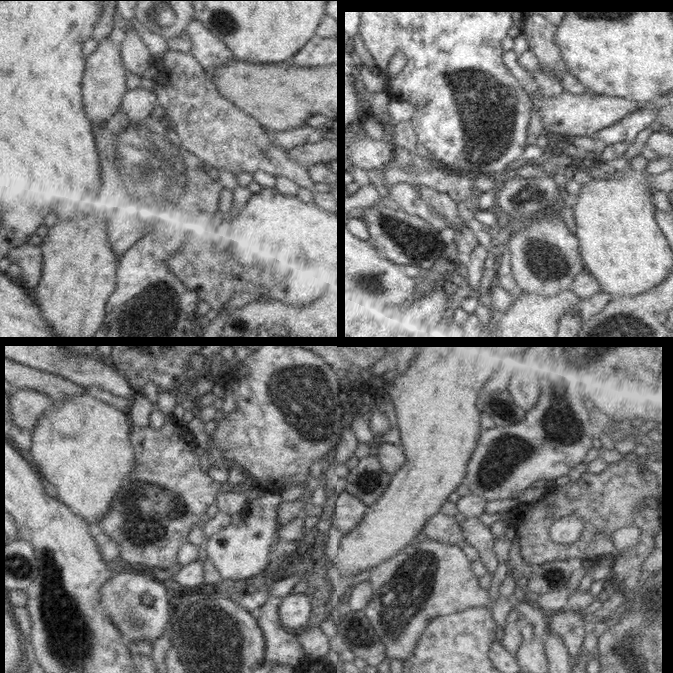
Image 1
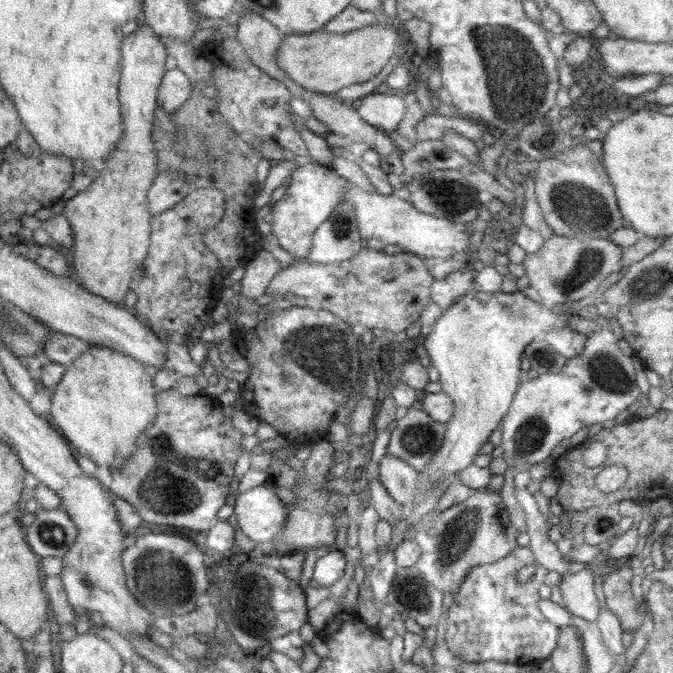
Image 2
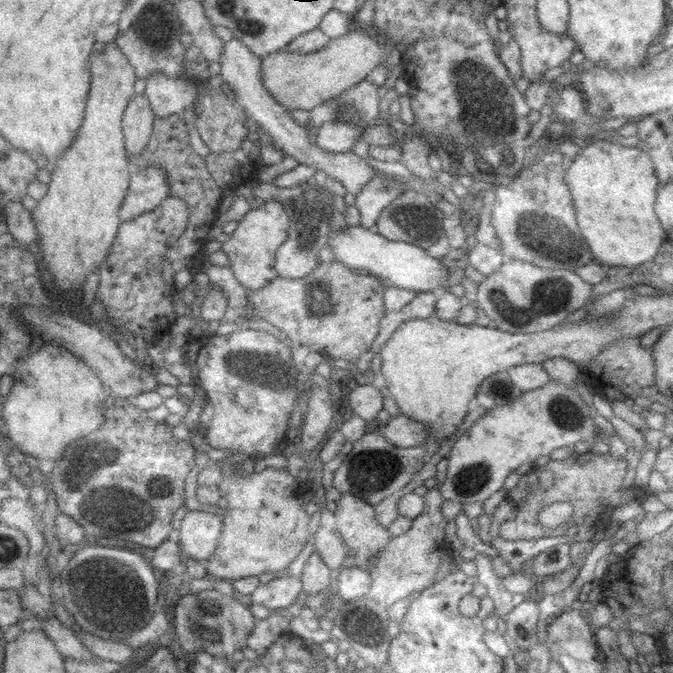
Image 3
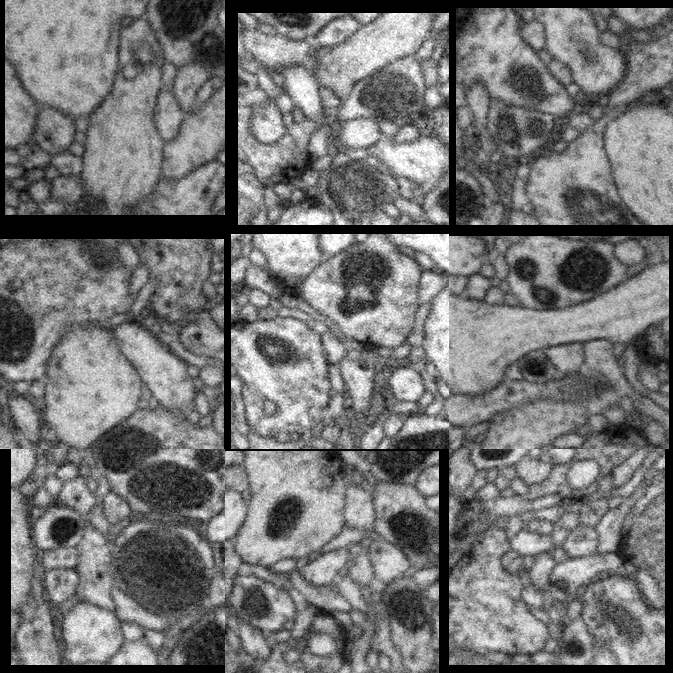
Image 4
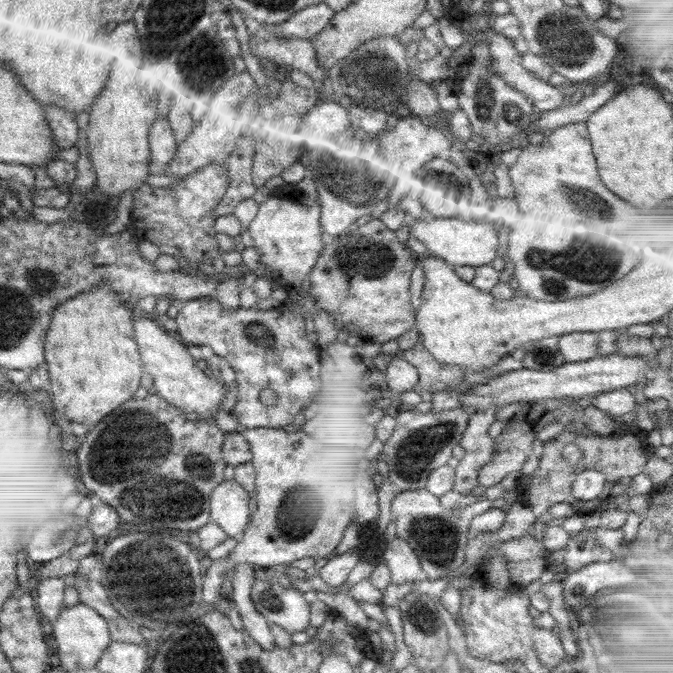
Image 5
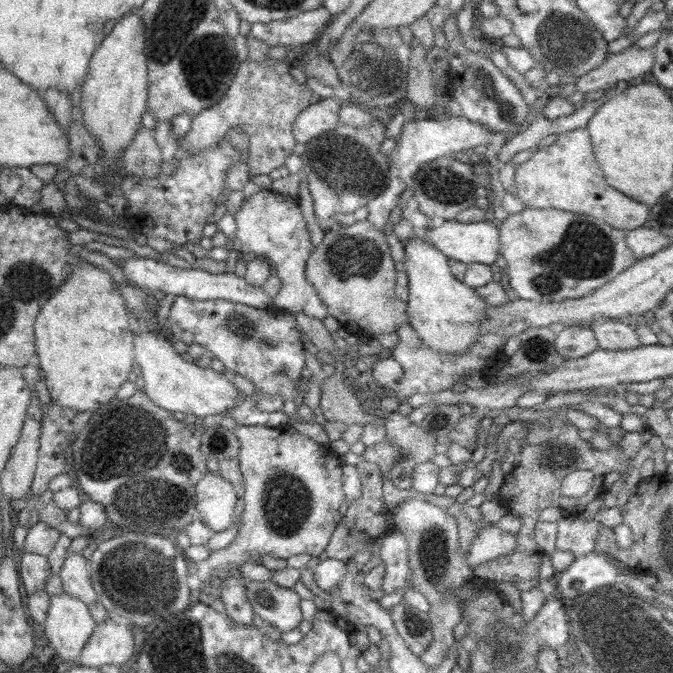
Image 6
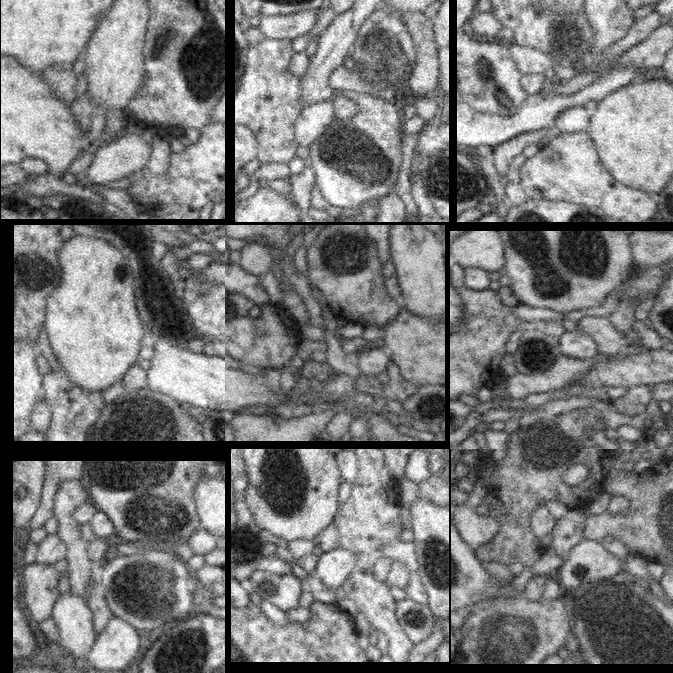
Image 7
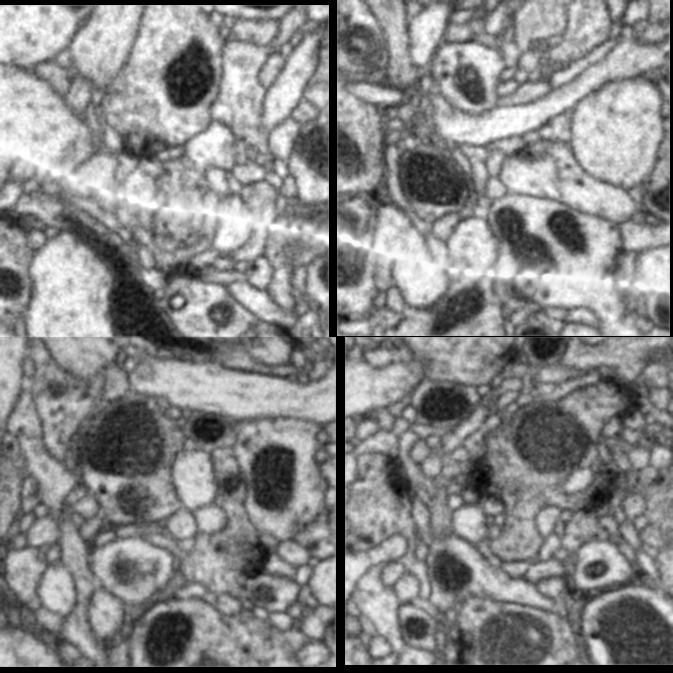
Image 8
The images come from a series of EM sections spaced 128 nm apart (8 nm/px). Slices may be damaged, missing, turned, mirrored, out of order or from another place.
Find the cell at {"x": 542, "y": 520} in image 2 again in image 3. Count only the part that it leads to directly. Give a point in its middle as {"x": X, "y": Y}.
{"x": 504, "y": 601}

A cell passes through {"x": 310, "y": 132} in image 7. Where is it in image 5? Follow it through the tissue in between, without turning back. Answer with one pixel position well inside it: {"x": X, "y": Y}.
{"x": 326, "y": 119}

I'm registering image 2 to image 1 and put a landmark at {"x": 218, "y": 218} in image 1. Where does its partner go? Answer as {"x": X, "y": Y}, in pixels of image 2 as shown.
{"x": 262, "y": 188}

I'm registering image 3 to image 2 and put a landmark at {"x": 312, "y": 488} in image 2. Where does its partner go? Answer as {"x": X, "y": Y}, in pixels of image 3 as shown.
{"x": 265, "y": 510}

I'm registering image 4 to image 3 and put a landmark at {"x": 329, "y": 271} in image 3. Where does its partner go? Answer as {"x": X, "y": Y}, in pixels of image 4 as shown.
{"x": 372, "y": 255}

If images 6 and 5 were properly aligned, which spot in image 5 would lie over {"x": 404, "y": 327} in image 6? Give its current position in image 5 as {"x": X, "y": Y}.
{"x": 410, "y": 329}

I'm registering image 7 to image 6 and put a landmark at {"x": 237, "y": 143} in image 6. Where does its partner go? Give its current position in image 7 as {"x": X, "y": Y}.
{"x": 247, "y": 140}

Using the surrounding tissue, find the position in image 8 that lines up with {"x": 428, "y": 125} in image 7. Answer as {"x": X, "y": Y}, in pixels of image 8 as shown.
{"x": 409, "y": 126}

